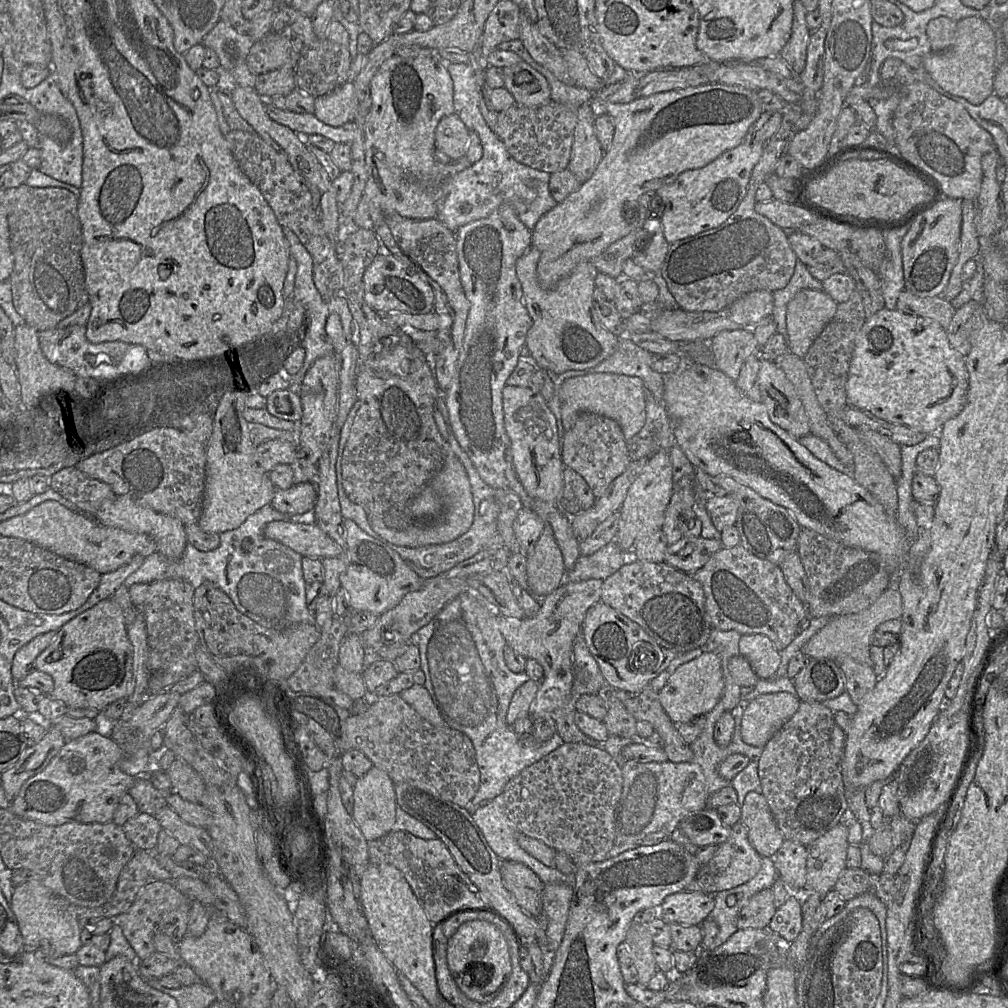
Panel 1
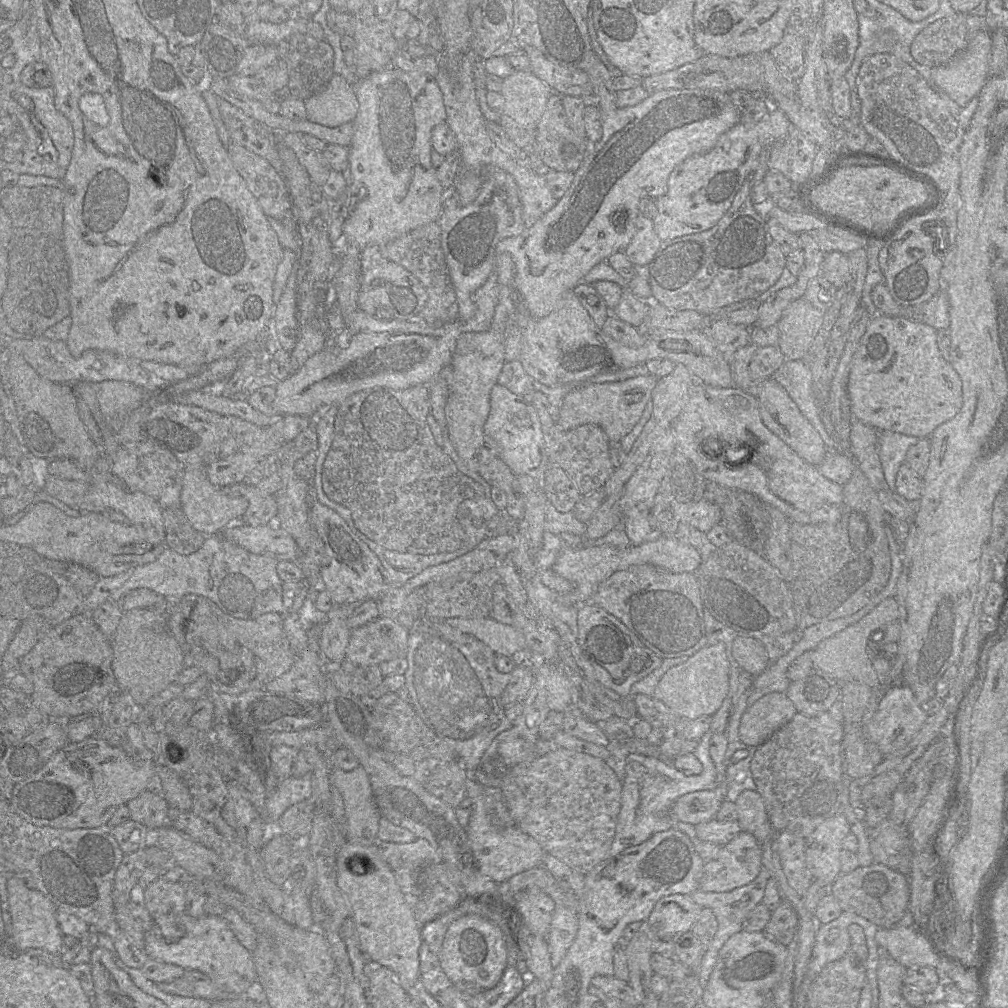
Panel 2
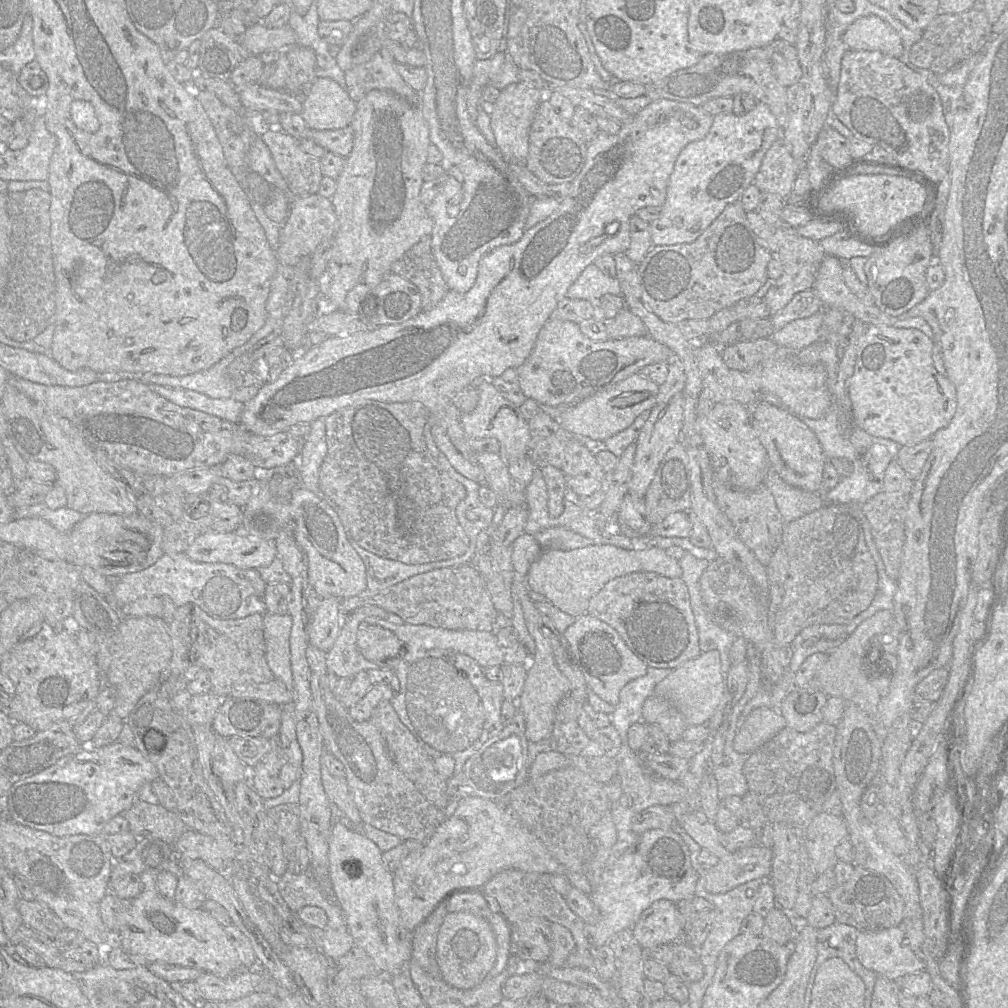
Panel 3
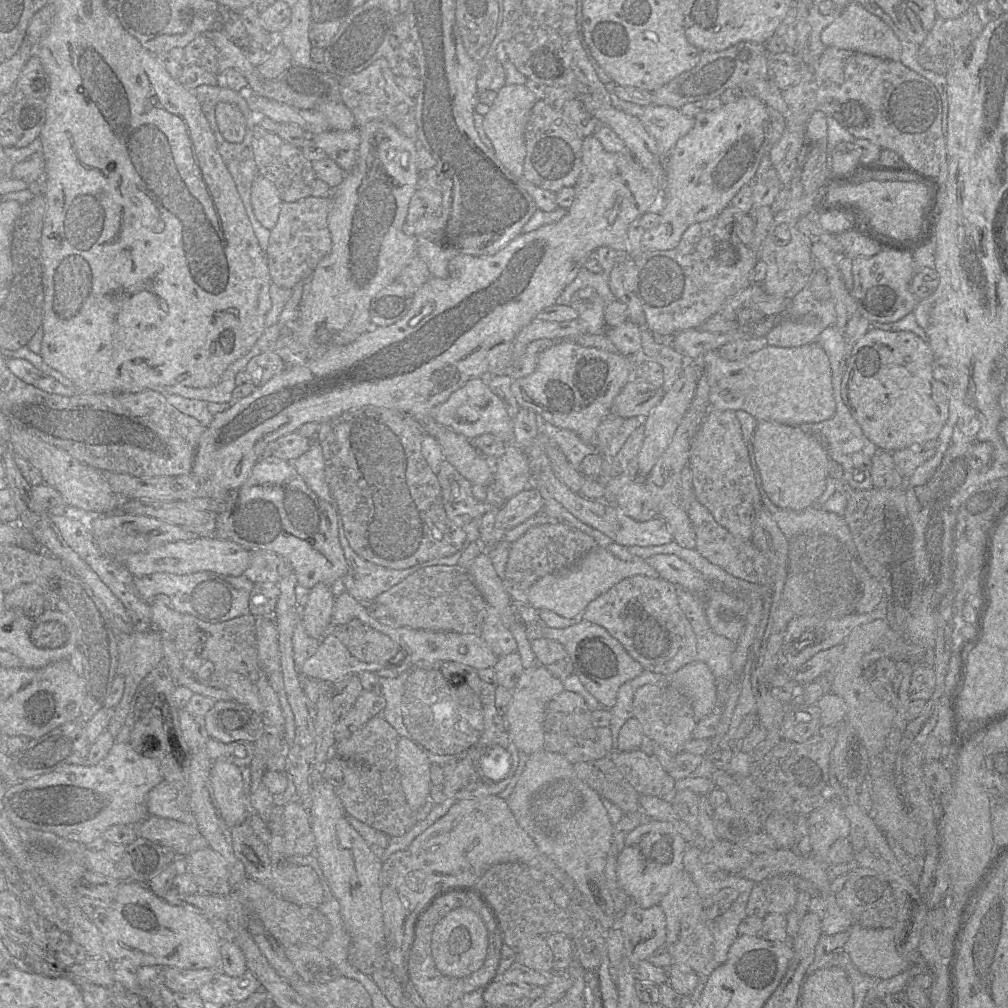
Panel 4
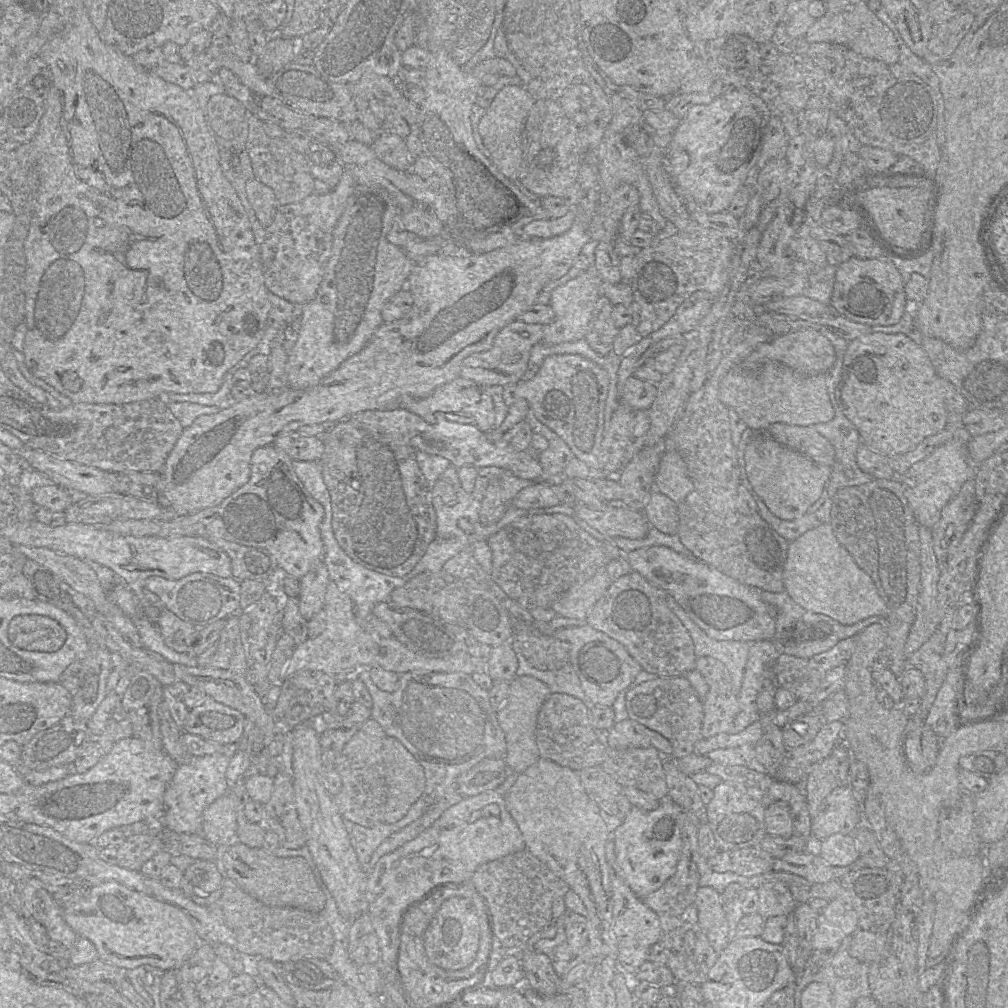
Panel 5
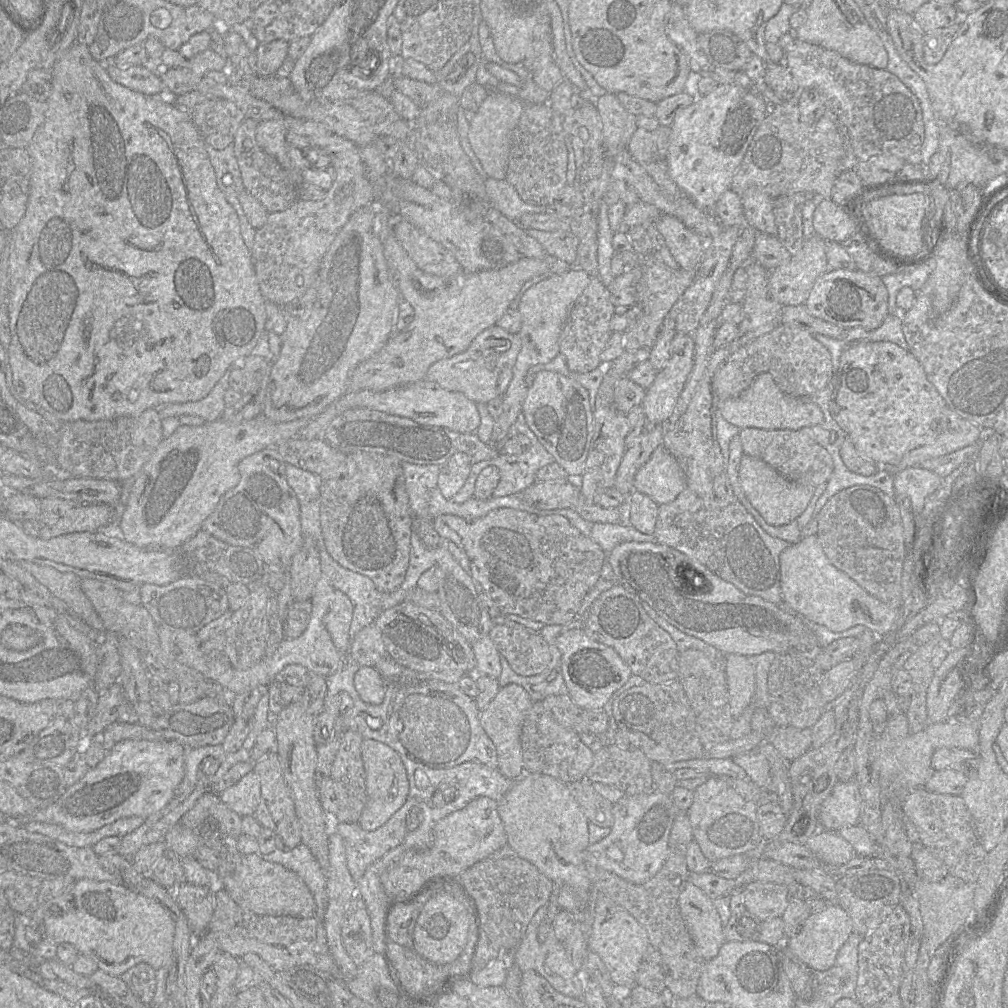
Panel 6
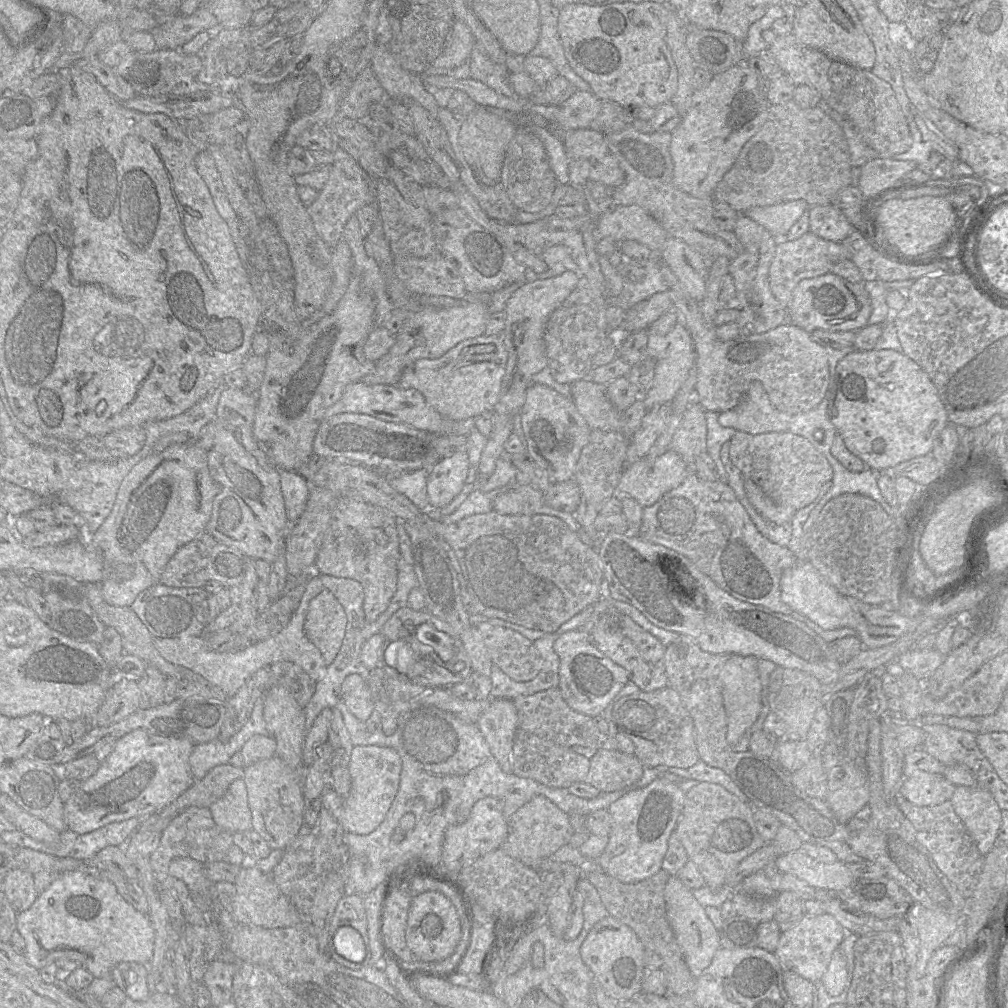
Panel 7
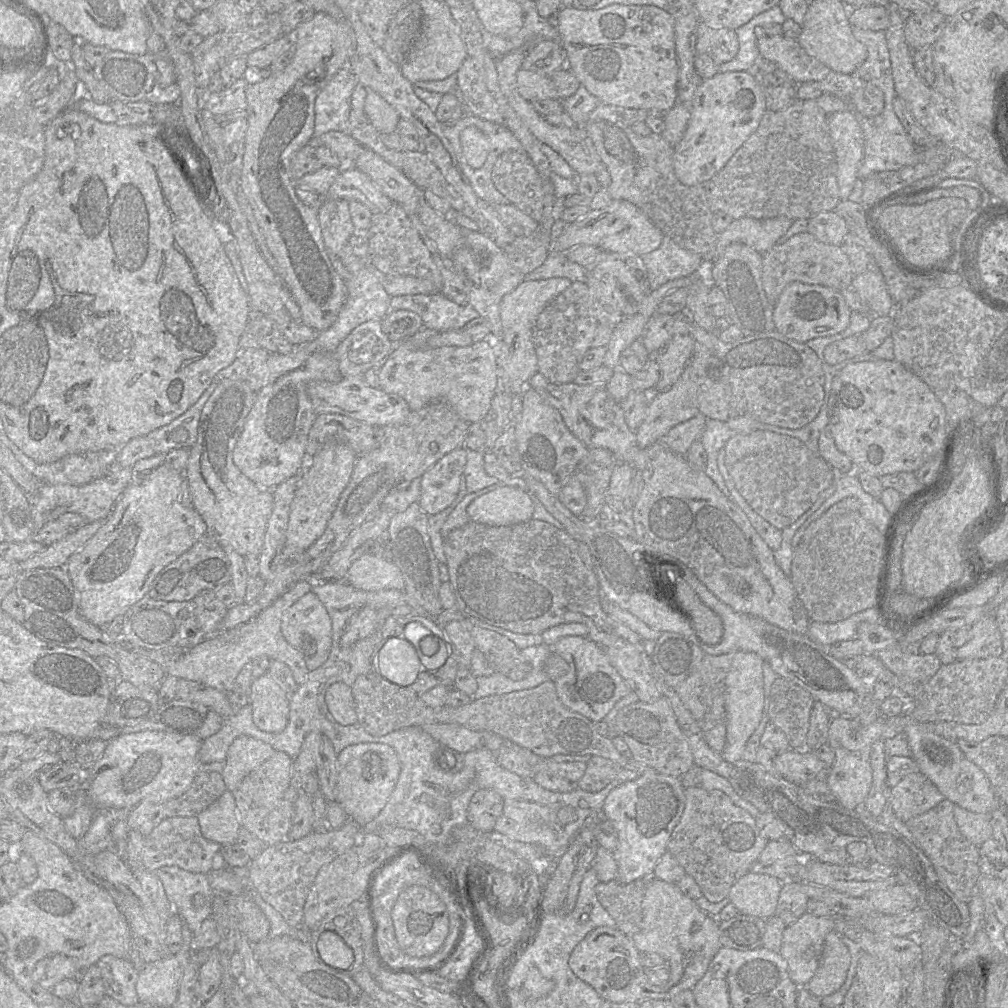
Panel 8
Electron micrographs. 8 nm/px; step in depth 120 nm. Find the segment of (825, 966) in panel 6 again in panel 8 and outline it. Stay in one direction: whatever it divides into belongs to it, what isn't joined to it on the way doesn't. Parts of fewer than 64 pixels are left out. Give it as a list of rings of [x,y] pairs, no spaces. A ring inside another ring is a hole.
[[[806,911],[796,922],[785,927],[779,953],[798,987],[805,986],[815,974],[825,937],[833,931],[834,925],[835,917],[815,916]]]

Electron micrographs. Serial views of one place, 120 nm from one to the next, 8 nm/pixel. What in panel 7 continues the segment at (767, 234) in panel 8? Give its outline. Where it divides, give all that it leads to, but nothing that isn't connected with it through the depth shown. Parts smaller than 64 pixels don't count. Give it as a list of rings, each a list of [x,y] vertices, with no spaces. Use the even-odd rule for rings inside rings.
[[[800,199],[770,206],[755,206],[747,209],[743,214],[780,240],[808,208],[810,206],[807,202]]]

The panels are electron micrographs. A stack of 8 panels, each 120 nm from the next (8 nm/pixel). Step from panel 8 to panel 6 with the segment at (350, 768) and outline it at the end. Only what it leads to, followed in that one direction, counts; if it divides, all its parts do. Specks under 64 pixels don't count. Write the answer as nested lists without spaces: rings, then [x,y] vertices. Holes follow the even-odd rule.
[[[364,739],[361,752],[366,773],[367,802],[357,824],[364,830],[375,831],[404,805],[409,793],[409,780],[400,755],[388,745]]]

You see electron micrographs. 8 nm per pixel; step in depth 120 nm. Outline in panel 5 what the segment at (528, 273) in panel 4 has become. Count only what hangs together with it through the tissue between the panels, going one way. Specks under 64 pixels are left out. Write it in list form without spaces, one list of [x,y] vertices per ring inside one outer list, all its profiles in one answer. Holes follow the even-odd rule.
[[[583,161],[580,164],[578,172],[578,183],[584,191],[584,198],[582,199],[581,203],[577,207],[575,207],[576,218],[572,227],[564,234],[547,239],[519,239],[519,241],[512,246],[496,249],[494,251],[483,254],[434,254],[414,261],[406,285],[406,288],[411,292],[414,298],[414,304],[411,311],[402,319],[391,323],[383,323],[375,331],[372,338],[360,352],[345,360],[336,370],[324,377],[319,384],[305,390],[296,390],[286,386],[278,390],[263,391],[261,393],[256,392],[246,399],[234,401],[230,407],[220,410],[216,414],[202,415],[197,417],[189,427],[184,428],[181,436],[177,440],[175,446],[166,459],[165,465],[160,472],[157,503],[164,508],[171,509],[179,517],[190,515],[195,512],[217,506],[224,499],[229,497],[232,493],[234,493],[237,489],[239,489],[249,481],[250,460],[253,452],[257,448],[273,444],[279,436],[286,433],[296,432],[300,427],[304,425],[337,423],[342,420],[348,420],[351,415],[367,410],[393,410],[397,408],[405,409],[405,407],[407,406],[407,402],[410,402],[411,399],[425,398],[432,394],[440,386],[460,377],[460,370],[463,360],[474,353],[485,352],[491,349],[495,337],[497,336],[499,331],[509,323],[517,320],[517,318],[522,313],[524,313],[531,306],[536,304],[539,293],[548,283],[560,279],[573,267],[575,260],[581,254],[581,250],[587,242],[589,242],[590,240],[595,240],[597,242],[601,240],[614,241],[615,248],[615,243],[619,236],[619,227],[623,214],[628,209],[628,207],[632,205],[639,205],[640,196],[638,190],[632,185],[622,184],[611,194],[608,202],[600,206],[598,169],[595,164],[587,161]]]

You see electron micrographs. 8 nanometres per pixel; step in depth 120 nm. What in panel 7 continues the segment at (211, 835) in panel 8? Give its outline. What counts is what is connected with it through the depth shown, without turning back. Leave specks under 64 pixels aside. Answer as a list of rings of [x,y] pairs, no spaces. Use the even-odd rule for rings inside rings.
[[[242,778],[232,782],[226,793],[209,806],[209,810],[214,822],[231,833],[252,829],[247,788]]]

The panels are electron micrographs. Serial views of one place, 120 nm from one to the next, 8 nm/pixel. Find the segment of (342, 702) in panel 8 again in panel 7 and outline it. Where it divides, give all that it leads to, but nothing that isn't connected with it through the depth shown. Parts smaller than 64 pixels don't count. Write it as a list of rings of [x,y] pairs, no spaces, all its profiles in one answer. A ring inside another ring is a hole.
[[[353,673],[345,678],[341,697],[349,711],[361,721],[367,720],[374,710],[369,686],[360,674]]]

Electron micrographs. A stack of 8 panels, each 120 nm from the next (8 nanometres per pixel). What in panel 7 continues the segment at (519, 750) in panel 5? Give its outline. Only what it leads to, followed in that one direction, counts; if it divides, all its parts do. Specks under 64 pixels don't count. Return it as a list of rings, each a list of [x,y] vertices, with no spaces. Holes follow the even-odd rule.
[[[493,699],[480,715],[477,725],[501,769],[512,773],[512,748],[518,729],[513,699]]]

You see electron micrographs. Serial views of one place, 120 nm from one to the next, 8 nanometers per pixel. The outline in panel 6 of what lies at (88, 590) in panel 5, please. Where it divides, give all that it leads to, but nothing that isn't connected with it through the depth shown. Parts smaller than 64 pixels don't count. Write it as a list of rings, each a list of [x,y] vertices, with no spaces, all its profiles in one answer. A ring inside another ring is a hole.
[[[21,561],[19,563],[38,582],[47,587],[55,597],[65,602],[75,614],[85,620],[92,628],[101,633],[106,632],[102,619],[81,588],[82,579],[79,576],[29,561]]]

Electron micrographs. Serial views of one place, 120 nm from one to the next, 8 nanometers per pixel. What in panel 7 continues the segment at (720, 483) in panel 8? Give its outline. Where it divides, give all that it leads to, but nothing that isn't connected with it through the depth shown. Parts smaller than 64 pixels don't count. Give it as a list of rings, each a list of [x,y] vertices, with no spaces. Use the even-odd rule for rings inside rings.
[[[706,411],[707,452],[710,454],[715,463],[718,480],[727,484],[727,474],[721,461],[720,452],[722,445],[726,441],[730,441],[737,431],[733,428],[722,426],[718,421],[718,415],[719,413],[717,412]]]

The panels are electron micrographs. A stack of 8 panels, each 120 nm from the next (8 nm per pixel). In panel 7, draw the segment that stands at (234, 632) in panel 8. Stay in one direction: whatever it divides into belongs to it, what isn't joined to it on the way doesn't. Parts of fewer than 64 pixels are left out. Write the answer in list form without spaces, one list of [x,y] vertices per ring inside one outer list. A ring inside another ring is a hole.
[[[312,569],[311,577],[306,583],[300,604],[287,626],[277,635],[257,642],[244,650],[227,653],[214,652],[207,644],[204,635],[175,639],[155,639],[154,645],[165,660],[200,674],[210,683],[221,688],[227,697],[233,696],[256,671],[261,668],[269,668],[276,662],[292,662],[300,666],[313,680],[318,682],[324,677],[327,665],[320,650],[307,638],[304,632],[304,621],[310,601],[324,589],[320,575]]]

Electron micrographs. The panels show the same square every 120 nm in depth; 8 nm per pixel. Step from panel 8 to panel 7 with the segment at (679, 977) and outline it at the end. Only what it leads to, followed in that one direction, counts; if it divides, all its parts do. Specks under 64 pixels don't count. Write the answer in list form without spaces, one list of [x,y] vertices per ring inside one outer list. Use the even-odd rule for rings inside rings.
[[[670,877],[665,889],[666,916],[673,930],[677,944],[691,973],[698,978],[711,964],[715,953],[721,948],[720,933],[697,901],[693,891],[686,887],[678,877]]]

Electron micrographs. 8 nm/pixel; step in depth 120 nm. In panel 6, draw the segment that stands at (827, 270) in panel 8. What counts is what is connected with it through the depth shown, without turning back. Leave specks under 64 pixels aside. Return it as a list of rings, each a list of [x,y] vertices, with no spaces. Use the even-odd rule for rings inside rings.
[[[813,235],[788,263],[770,271],[770,295],[782,306],[805,304],[815,281],[826,272],[826,241]]]

